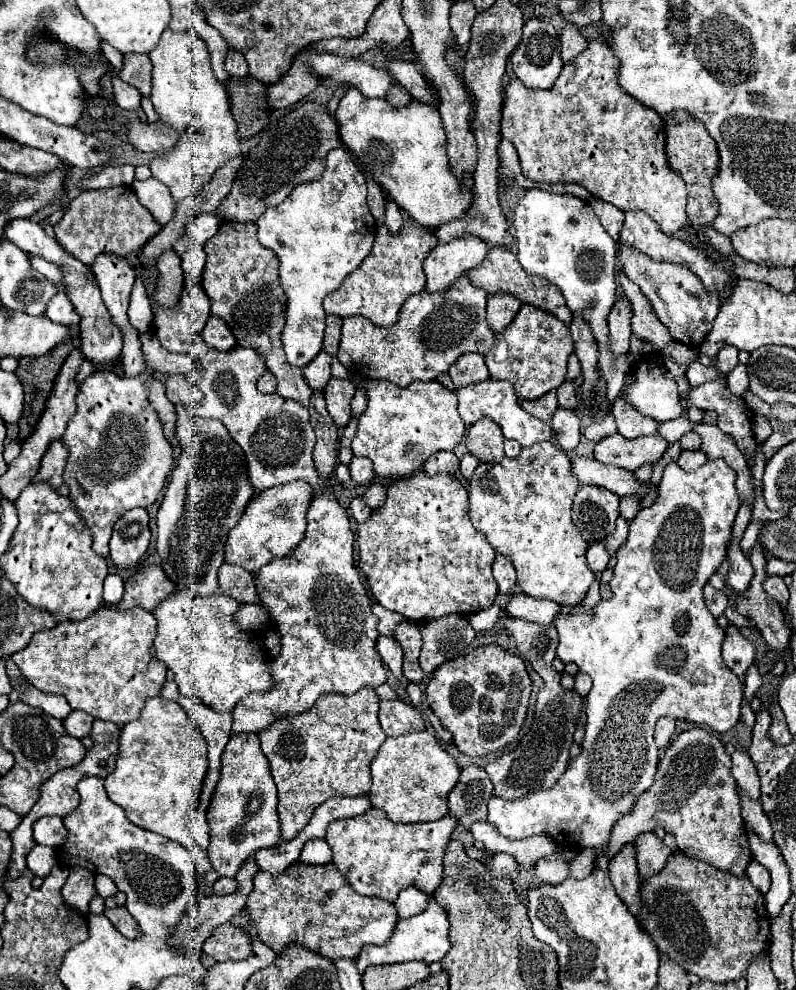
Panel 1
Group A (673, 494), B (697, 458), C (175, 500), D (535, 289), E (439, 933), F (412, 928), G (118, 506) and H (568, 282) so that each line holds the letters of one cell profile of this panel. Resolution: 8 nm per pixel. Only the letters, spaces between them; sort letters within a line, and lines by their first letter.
A
B
C
D
E F
G
H

